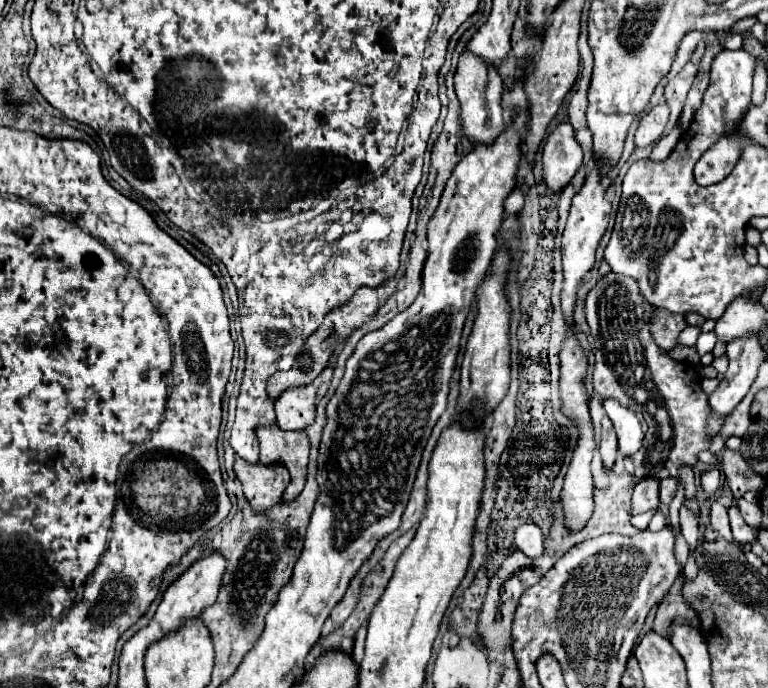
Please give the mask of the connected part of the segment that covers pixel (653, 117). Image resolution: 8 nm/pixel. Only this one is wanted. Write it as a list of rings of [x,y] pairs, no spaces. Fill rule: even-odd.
[[[667,104],[651,108],[635,132],[635,144],[637,146],[655,144],[663,136],[667,122],[669,122],[669,106]]]

